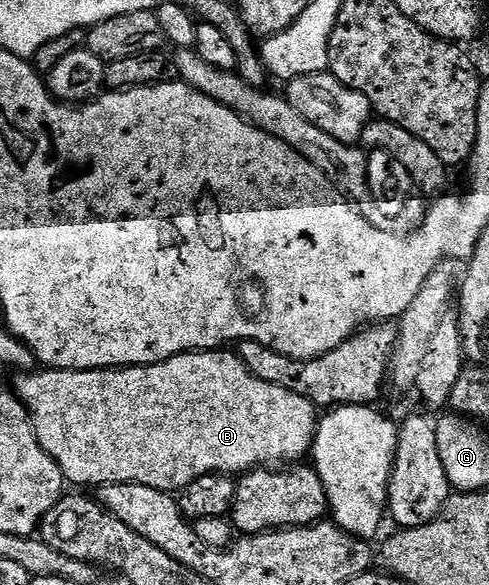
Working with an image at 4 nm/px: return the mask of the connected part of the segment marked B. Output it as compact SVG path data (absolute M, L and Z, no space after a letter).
M215 349L213 351L189 351L186 355L177 355L163 363L153 363L147 367L120 367L104 371L55 371L53 369L35 369L29 373L17 376L18 387L16 394L30 413L30 420L34 426L36 437L56 461L56 465L62 471L62 478L67 484L79 483L79 488L97 489L106 483L135 483L136 485L148 485L152 489L160 489L167 493L181 492L182 488L192 485L196 477L205 475L241 476L247 471L261 468L263 465L290 465L295 461L311 454L314 446L314 435L318 431L320 422L319 412L314 403L300 393L288 393L288 389L280 389L280 385L268 385L268 381L260 381L240 361L240 357L230 349Z

